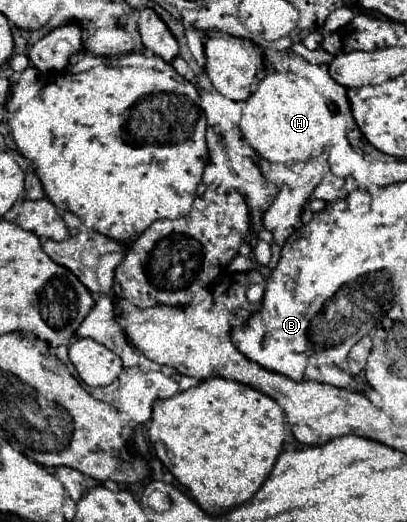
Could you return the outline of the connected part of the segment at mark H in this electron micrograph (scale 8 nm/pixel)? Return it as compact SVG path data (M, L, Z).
M269 72L258 90L246 100L240 120L246 142L270 162L292 162L316 158L332 136L332 110L310 80L290 72Z

